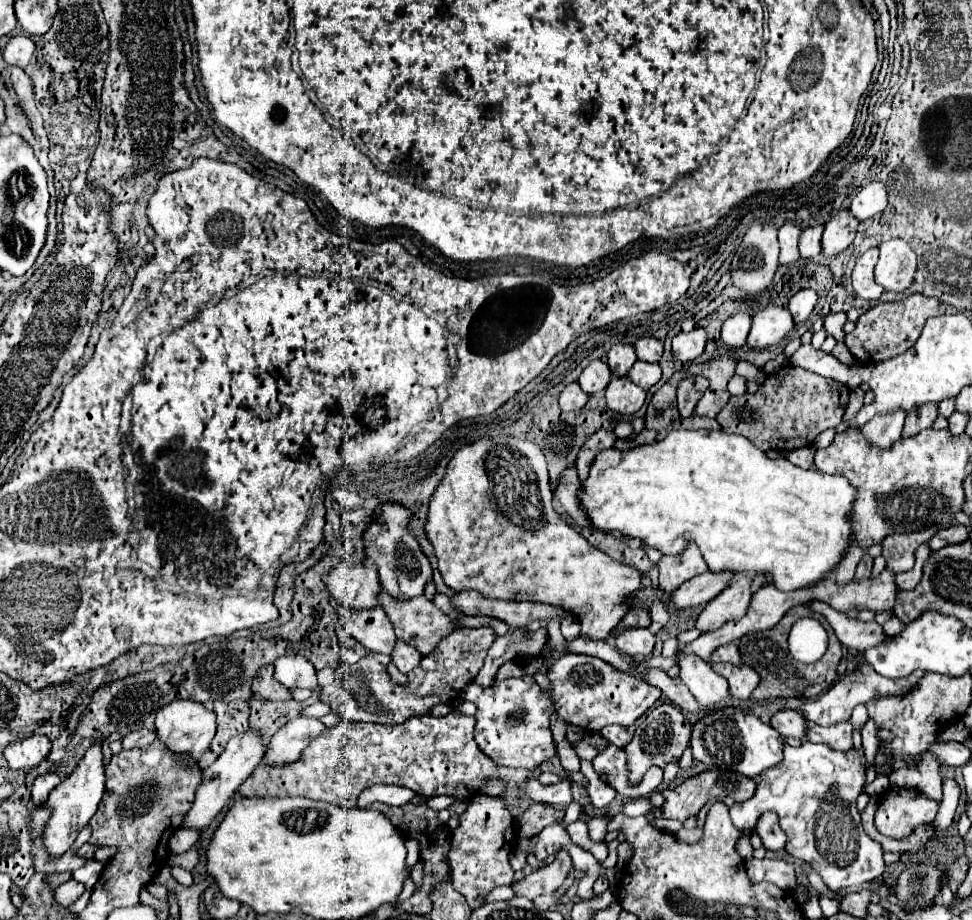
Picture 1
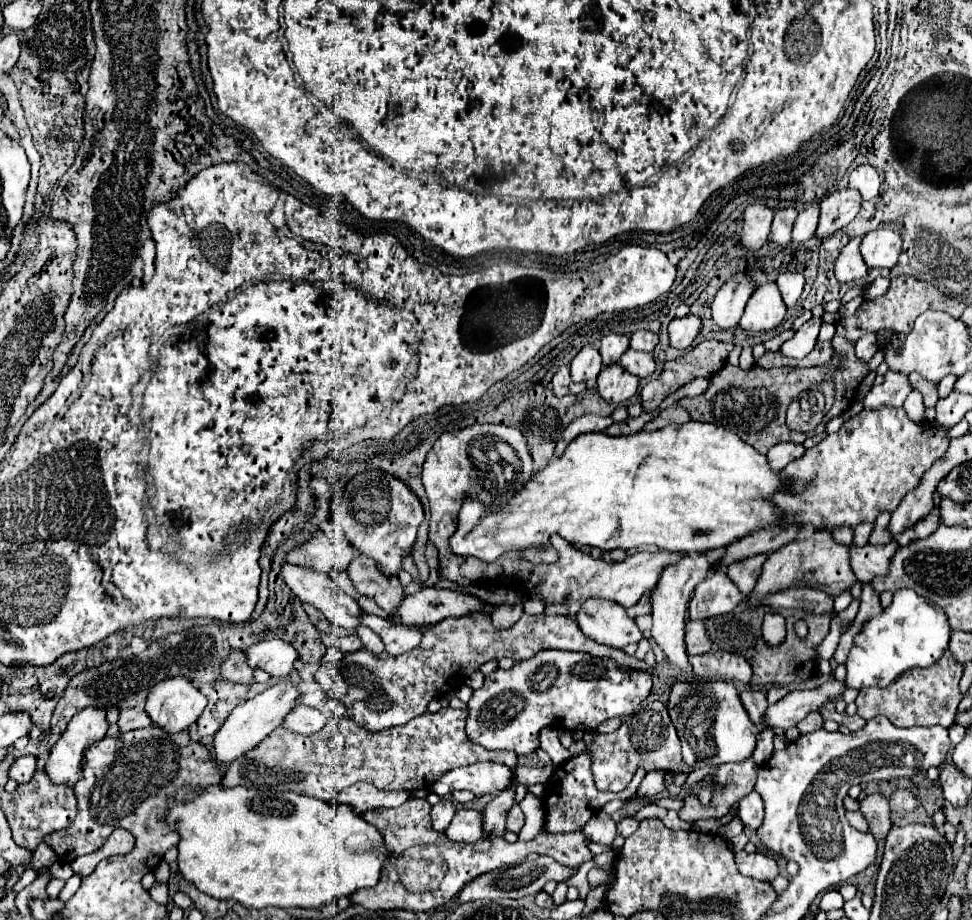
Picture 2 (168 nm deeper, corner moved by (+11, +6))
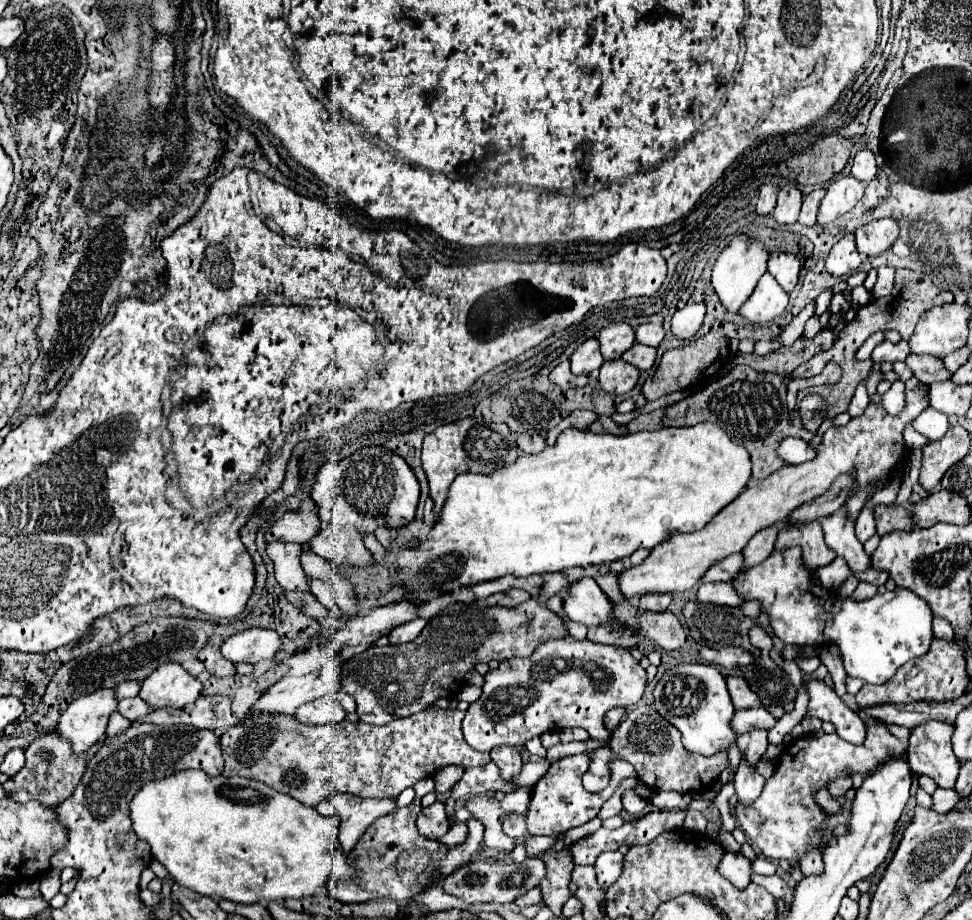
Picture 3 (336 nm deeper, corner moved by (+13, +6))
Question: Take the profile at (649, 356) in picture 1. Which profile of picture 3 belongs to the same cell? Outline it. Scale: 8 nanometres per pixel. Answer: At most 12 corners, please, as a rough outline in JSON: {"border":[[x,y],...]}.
{"border":[[641,324],[635,340],[659,346],[665,330],[661,324]]}

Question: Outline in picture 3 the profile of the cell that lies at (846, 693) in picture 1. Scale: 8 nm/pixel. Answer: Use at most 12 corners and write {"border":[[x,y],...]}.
{"border":[[763,708],[735,712],[737,734],[771,730],[777,718]]}

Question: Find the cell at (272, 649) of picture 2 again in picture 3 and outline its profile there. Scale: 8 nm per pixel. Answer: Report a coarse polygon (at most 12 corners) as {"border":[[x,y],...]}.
{"border":[[251,628],[227,638],[221,652],[231,662],[273,660],[281,638]]}

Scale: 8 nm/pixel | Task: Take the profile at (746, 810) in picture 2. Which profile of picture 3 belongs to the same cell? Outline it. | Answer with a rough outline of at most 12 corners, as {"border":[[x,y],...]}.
{"border":[[741,760],[735,790],[741,804],[761,796],[765,778]]}

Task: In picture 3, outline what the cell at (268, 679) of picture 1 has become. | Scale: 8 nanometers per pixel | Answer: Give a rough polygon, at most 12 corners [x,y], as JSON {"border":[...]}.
{"border":[[215,636],[199,652],[205,668],[221,678],[235,674],[219,646],[223,638]]}

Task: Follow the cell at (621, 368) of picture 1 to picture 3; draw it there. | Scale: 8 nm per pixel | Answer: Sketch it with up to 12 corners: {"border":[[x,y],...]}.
{"border":[[609,324],[599,332],[605,360],[619,360],[635,336],[627,324]]}

